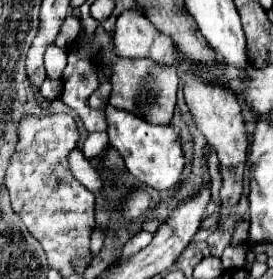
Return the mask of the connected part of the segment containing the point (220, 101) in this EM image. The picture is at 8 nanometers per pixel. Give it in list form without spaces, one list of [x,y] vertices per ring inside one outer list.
[[[189,62],[179,66],[179,76],[185,82],[185,100],[187,106],[197,122],[197,128],[205,134],[211,148],[217,152],[221,162],[221,202],[225,208],[231,208],[239,202],[243,194],[243,174],[245,174],[245,160],[247,160],[247,148],[249,148],[249,134],[245,130],[241,104],[237,102],[233,90],[225,90],[223,86],[209,86],[207,82],[201,82],[201,78],[195,76],[195,68],[189,68]]]

